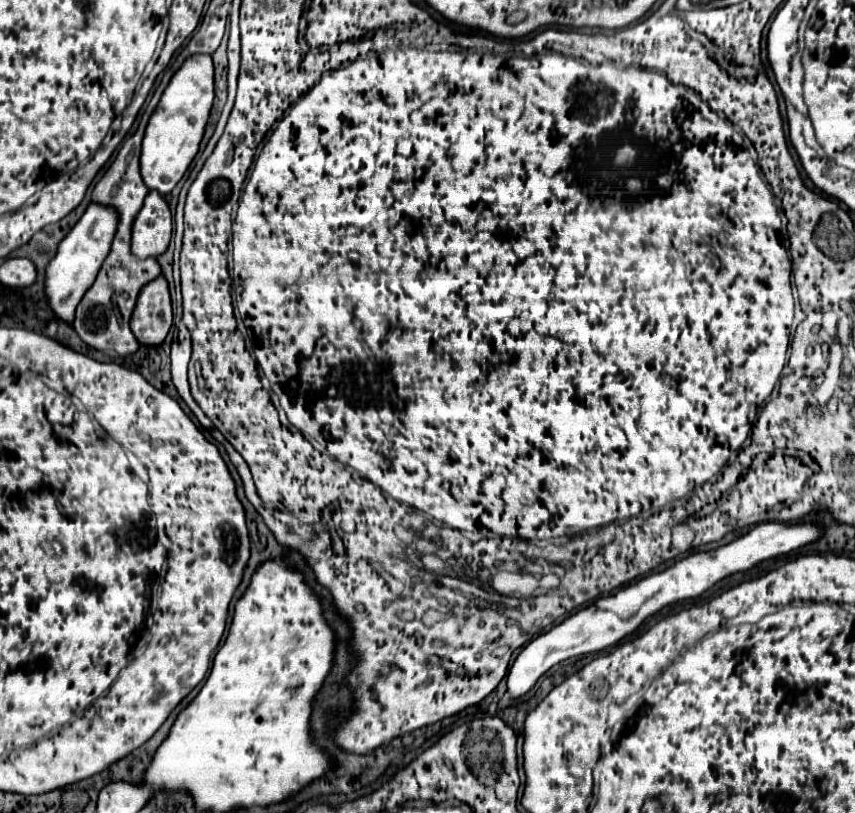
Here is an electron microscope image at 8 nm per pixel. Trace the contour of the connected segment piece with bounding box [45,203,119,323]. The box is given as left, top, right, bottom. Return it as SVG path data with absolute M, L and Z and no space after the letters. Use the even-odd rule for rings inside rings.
M91 203L83 217L77 221L77 225L67 233L67 237L61 241L57 255L51 259L45 275L45 293L51 301L51 307L55 315L67 323L73 321L73 313L81 297L85 295L85 289L93 285L105 257L109 255L111 241L117 233L117 209L113 205L103 203Z

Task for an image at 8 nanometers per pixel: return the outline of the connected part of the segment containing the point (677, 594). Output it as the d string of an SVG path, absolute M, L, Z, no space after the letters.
M761 523L761 525L753 527L747 535L743 535L743 537L739 537L739 539L735 539L735 541L723 545L723 547L717 547L713 551L691 553L689 557L675 561L665 571L651 573L651 575L639 579L637 583L619 589L613 595L599 597L591 605L587 605L587 607L579 609L577 613L569 615L563 623L551 627L549 631L541 633L539 637L535 637L531 643L525 645L525 649L517 655L513 667L509 669L507 691L511 693L513 699L517 699L517 697L525 695L537 683L537 679L543 673L547 673L553 665L557 665L565 659L577 657L577 655L597 653L597 651L603 651L607 647L613 647L621 639L635 633L647 617L655 615L663 607L673 605L677 601L699 597L703 591L713 587L717 581L725 579L727 575L733 575L737 571L747 571L747 569L755 567L757 563L761 563L765 559L785 555L785 553L789 553L797 547L807 545L809 541L819 539L819 535L821 535L819 525Z

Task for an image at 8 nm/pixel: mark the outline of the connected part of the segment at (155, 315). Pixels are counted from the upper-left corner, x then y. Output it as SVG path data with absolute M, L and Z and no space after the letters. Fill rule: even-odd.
M159 275L157 279L143 285L131 315L131 329L139 343L159 345L169 333L171 321L173 313L167 279Z

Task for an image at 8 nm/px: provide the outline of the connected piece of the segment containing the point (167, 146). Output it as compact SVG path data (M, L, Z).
M193 55L185 59L179 71L171 77L159 105L155 107L141 145L141 177L149 191L169 195L185 175L193 157L199 151L203 131L213 105L213 61L211 55Z

